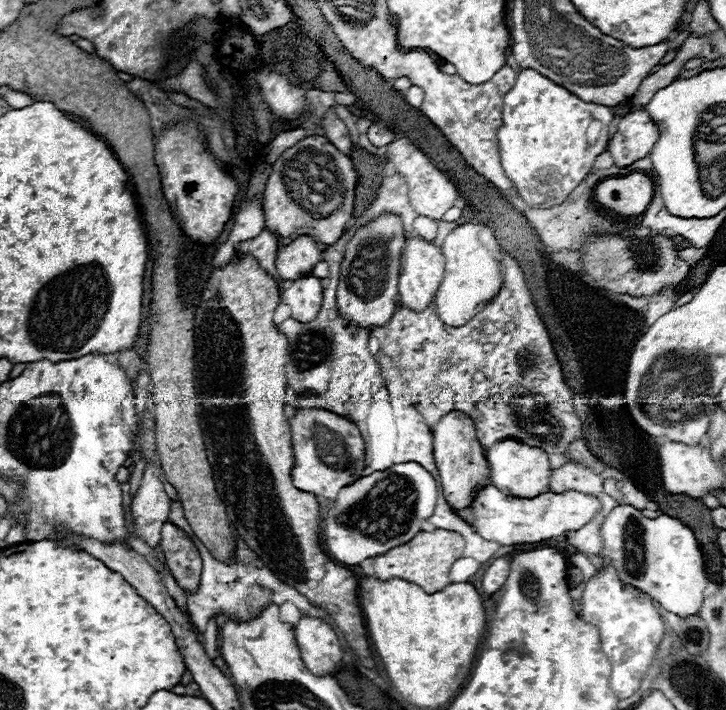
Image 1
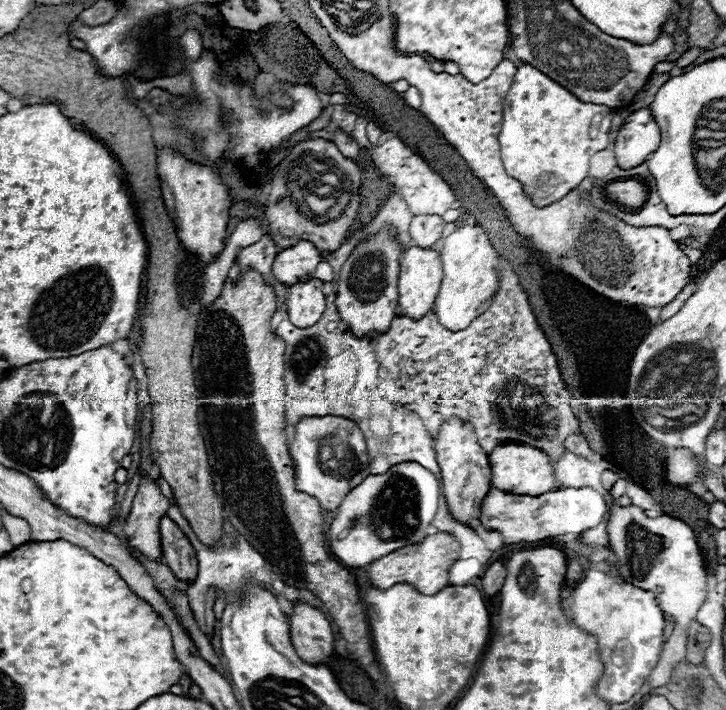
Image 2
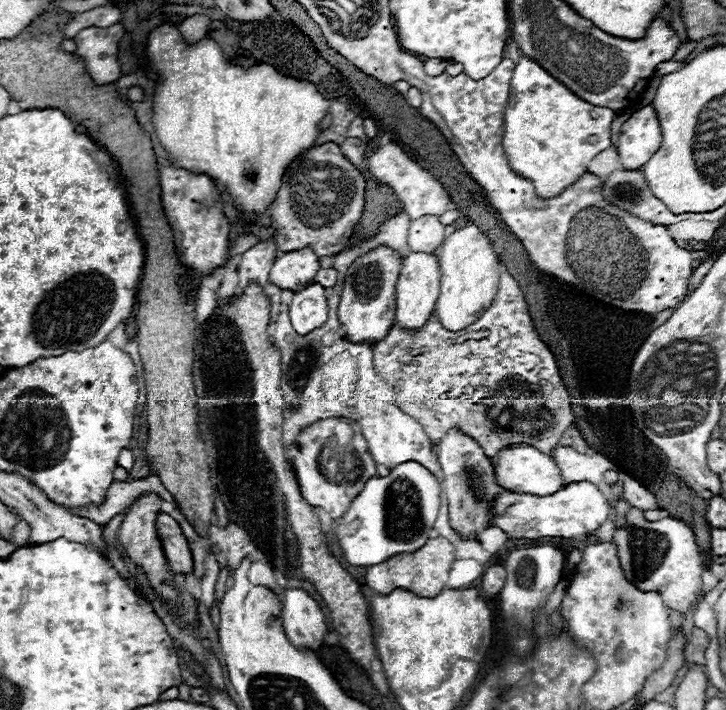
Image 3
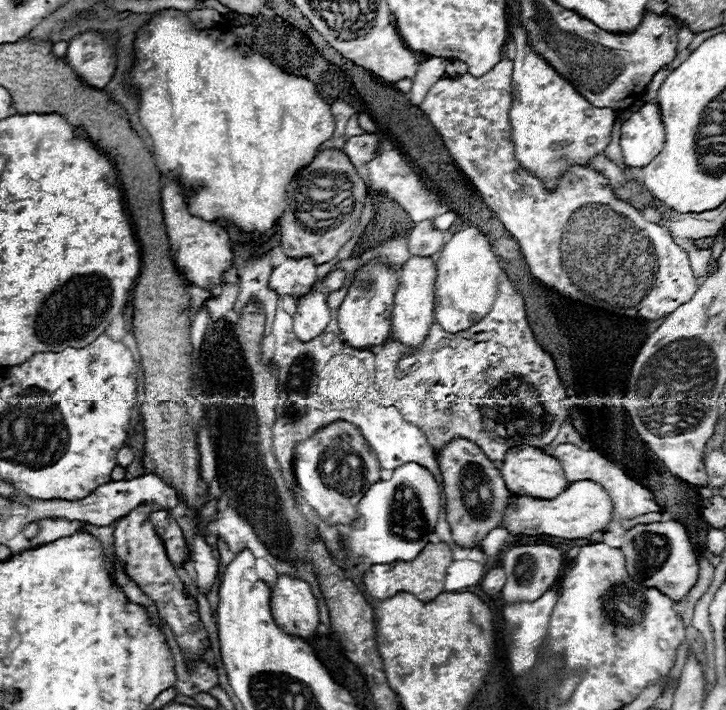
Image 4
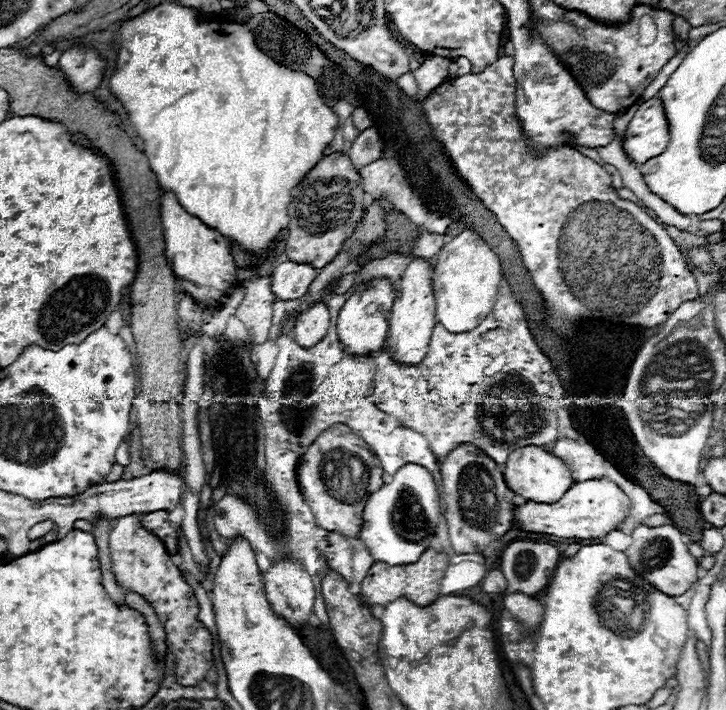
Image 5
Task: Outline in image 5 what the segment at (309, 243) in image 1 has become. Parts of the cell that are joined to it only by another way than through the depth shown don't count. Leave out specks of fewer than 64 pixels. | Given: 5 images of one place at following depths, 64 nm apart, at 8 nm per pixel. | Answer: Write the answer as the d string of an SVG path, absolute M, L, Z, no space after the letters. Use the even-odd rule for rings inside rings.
M282 262L272 272L272 292L278 300L296 300L308 292L308 286L316 278L318 270L310 264L296 264L296 262Z

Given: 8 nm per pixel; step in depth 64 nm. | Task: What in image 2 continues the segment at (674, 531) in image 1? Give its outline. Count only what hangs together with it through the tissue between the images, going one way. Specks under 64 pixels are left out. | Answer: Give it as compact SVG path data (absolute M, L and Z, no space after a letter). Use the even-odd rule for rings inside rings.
M616 506L608 522L608 536L610 546L618 556L622 578L642 590L654 592L660 608L676 620L676 626L664 644L662 658L648 678L652 692L660 686L666 686L674 668L686 658L686 632L706 598L706 572L702 554L696 542L696 534L686 522L672 516L648 518L638 506Z

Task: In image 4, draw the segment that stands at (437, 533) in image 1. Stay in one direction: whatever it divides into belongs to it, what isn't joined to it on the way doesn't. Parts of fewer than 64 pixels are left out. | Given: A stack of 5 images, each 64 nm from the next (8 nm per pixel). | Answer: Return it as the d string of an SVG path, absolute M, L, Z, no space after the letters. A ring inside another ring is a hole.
M428 544L412 562L398 562L398 564L372 564L364 574L364 590L374 600L392 598L398 592L414 594L422 602L434 600L438 594L444 592L444 578L446 568L452 564L452 552L446 544Z

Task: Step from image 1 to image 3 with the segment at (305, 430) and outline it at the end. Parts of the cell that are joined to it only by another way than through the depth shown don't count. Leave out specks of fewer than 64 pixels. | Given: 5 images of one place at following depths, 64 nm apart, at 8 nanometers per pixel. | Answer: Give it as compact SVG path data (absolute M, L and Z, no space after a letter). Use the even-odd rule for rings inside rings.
M330 418L320 420L308 428L304 428L294 446L298 450L288 450L292 458L292 468L300 486L302 498L316 508L322 508L330 518L342 518L350 508L352 500L362 492L364 484L370 478L376 478L374 472L376 462L372 456L340 456L340 454L364 454L366 442L356 424L348 424L346 418Z

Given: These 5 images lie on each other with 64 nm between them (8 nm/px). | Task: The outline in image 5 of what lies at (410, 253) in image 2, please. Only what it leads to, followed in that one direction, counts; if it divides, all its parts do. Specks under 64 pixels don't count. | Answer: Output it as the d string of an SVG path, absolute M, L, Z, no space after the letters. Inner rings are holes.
M414 258L406 266L406 272L400 280L400 286L398 286L398 292L394 298L394 306L392 306L390 318L388 318L388 336L386 336L384 348L386 348L386 352L390 352L390 356L396 362L406 364L406 366L416 366L424 360L424 356L428 352L432 328L436 326L434 310L436 310L436 302L434 302L434 294L432 294L432 266L422 258Z

